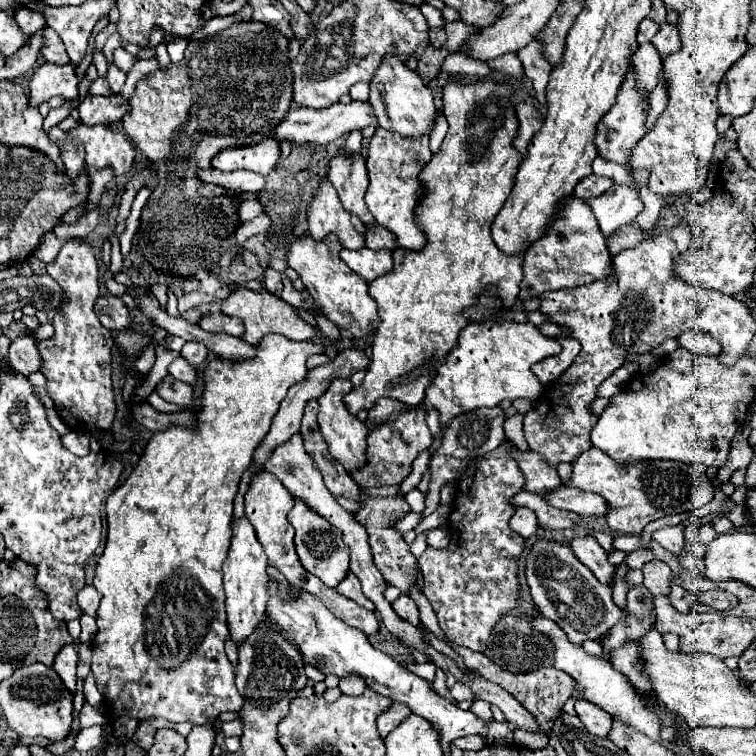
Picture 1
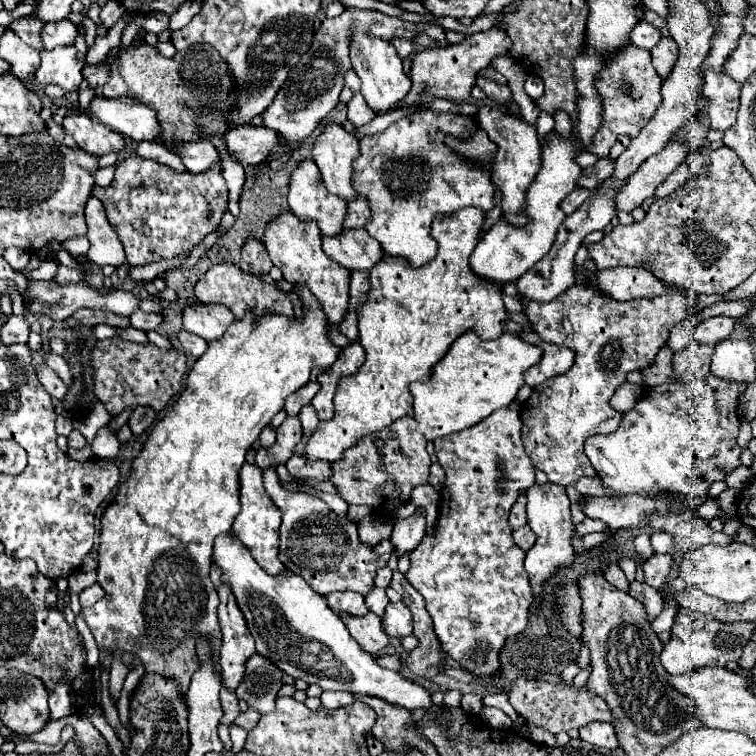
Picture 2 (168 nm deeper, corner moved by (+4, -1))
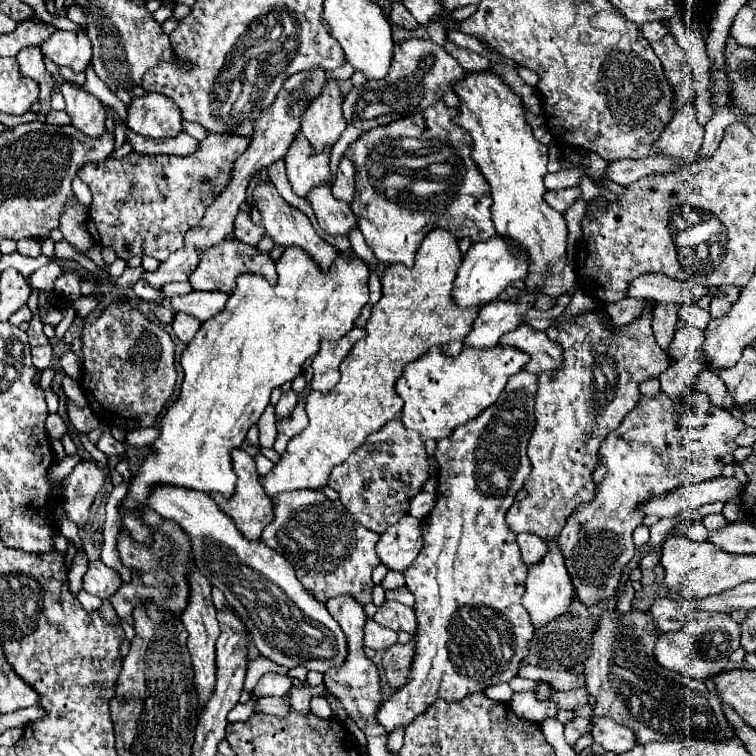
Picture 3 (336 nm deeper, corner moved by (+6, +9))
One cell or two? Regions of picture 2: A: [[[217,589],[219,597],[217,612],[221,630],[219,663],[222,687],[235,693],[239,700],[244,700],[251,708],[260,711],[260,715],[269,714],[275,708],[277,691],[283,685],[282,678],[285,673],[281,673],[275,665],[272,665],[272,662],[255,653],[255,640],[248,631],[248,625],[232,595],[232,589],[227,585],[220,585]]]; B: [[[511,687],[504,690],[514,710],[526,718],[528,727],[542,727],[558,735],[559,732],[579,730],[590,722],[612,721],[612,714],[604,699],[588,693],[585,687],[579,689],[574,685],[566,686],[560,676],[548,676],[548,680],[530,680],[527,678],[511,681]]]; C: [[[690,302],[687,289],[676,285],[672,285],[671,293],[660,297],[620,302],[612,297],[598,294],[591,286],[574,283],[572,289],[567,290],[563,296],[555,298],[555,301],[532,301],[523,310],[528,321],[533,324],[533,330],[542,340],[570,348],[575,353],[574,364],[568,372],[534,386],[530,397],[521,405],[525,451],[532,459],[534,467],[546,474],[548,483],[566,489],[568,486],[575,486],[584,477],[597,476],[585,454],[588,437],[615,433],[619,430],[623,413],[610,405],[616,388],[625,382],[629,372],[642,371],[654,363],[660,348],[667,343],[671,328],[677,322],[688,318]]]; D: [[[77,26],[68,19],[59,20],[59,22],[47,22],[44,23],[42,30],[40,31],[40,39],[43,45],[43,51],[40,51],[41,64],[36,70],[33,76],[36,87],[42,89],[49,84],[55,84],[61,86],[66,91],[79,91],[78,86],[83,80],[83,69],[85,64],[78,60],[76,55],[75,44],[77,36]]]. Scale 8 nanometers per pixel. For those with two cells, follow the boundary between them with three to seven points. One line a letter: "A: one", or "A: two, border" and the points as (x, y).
A: two, border (254, 652), (245, 662), (245, 670), (235, 692)
B: one
C: one
D: two, border (72, 45), (60, 45), (54, 49), (43, 51)

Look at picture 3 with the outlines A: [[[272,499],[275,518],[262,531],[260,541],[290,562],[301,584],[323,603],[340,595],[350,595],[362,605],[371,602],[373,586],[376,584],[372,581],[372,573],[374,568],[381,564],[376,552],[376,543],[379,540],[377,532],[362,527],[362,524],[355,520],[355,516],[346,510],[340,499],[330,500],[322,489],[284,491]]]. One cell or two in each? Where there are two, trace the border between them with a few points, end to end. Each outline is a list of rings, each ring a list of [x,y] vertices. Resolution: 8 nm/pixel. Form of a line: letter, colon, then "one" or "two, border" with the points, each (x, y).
A: one

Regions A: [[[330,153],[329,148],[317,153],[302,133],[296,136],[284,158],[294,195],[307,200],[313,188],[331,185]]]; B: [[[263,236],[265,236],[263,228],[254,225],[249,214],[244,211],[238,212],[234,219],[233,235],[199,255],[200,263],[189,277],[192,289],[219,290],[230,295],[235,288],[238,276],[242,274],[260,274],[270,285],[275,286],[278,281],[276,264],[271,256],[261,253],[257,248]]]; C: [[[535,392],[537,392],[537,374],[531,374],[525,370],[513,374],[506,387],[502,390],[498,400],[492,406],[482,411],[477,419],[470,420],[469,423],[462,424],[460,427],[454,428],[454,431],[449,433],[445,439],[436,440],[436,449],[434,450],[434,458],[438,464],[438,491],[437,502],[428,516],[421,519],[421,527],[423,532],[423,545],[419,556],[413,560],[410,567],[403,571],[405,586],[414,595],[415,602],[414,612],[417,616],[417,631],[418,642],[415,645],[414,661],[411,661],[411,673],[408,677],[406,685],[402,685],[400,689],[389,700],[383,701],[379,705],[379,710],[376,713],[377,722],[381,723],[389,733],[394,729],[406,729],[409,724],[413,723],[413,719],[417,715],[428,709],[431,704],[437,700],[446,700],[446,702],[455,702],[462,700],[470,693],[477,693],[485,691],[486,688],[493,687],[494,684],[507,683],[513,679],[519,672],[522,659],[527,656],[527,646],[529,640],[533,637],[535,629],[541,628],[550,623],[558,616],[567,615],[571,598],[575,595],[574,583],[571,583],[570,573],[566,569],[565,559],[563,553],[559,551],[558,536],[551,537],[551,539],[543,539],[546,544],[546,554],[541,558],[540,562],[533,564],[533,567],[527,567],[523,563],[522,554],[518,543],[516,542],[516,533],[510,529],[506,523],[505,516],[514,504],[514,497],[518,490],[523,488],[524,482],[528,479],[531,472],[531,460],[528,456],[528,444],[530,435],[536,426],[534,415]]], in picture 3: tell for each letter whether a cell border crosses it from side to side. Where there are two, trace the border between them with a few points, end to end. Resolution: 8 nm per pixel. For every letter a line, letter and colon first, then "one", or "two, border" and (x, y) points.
A: one
B: two, border (231, 237), (244, 243), (256, 247)
C: two, border (529, 567), (524, 580), (521, 603), (529, 615), (534, 629)

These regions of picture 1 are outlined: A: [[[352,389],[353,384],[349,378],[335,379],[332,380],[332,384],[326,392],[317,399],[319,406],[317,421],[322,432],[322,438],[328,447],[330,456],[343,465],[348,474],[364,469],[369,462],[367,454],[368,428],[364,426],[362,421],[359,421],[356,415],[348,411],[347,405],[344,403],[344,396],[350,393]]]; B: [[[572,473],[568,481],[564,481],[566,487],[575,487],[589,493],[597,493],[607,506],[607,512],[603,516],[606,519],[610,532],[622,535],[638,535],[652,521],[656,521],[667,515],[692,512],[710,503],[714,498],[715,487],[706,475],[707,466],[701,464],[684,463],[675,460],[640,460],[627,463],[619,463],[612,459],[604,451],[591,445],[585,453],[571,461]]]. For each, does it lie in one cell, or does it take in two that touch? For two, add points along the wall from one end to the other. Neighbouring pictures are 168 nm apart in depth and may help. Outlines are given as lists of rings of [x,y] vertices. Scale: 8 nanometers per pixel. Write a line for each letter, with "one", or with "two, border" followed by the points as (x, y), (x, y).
A: one
B: one

